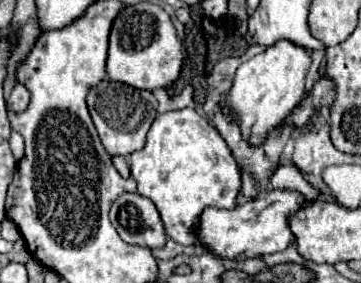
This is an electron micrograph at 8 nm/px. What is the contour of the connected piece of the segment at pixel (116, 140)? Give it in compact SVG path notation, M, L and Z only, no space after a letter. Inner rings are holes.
M105 79L89 91L87 105L89 105L89 113L93 117L93 123L99 131L103 147L111 155L123 155L125 157L133 151L143 149L145 135L157 117L157 105L159 103L151 91L141 91L141 89Z

